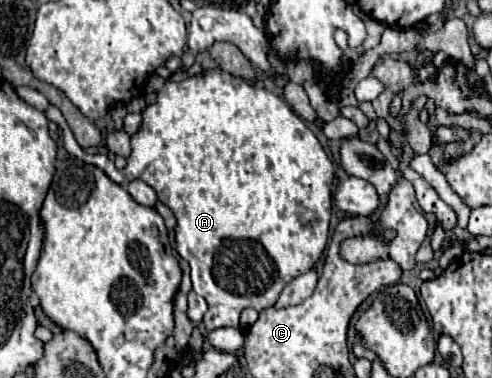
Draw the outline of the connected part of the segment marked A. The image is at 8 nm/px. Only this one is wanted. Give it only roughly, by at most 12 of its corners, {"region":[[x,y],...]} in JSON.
{"region":[[165,83],[125,169],[239,327],[321,257],[335,167],[271,91]]}

